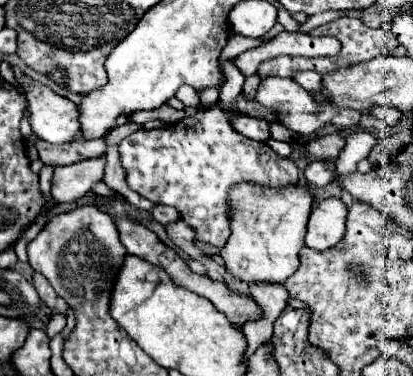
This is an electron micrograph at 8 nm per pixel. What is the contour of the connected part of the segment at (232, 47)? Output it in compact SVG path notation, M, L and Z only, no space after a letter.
M238 34L231 36L219 57L221 73L223 74L223 68L221 64L224 62L224 60L233 58L234 55L240 55L243 52L260 46L264 43L265 42L262 38L249 38L240 36Z

